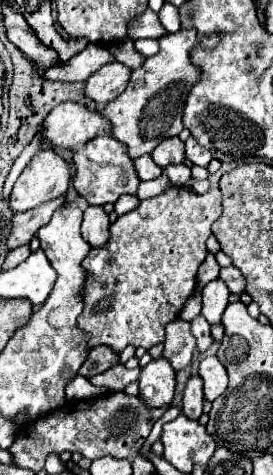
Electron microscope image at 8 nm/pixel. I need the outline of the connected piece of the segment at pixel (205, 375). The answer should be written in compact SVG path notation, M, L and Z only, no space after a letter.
M216 357L202 359L200 367L198 367L198 375L204 381L204 397L208 401L214 401L216 397L220 397L226 391L226 387L228 387L226 369Z

